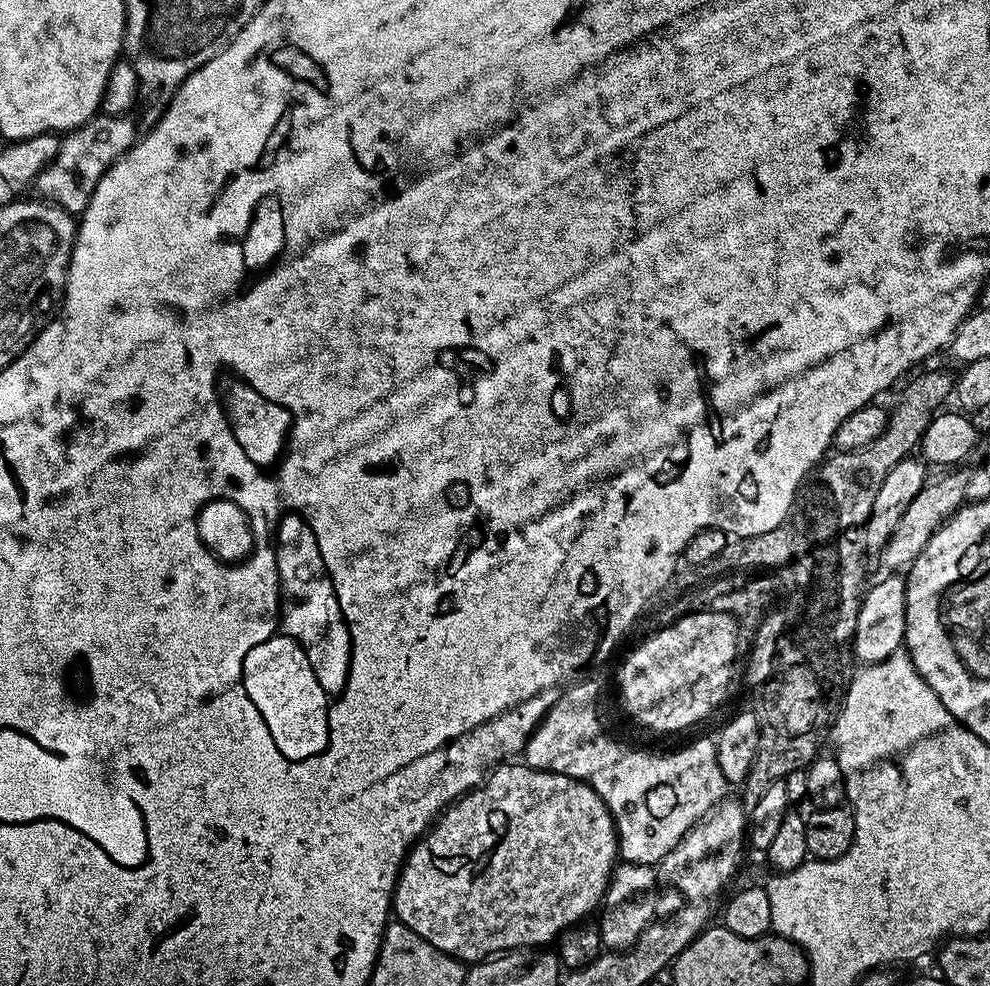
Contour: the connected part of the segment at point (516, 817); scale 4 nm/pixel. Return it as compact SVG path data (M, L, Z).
M501 762L484 777L477 788L465 792L459 800L452 801L439 816L435 824L412 845L404 864L400 867L400 877L392 895L392 912L399 923L405 924L418 938L426 938L430 946L442 950L447 956L471 966L482 960L507 954L517 950L540 950L557 939L561 932L573 927L597 911L603 905L604 895L612 877L612 869L618 863L618 841L616 824L612 821L610 810L602 798L589 784L570 778L566 774L543 772L530 768L523 762Z

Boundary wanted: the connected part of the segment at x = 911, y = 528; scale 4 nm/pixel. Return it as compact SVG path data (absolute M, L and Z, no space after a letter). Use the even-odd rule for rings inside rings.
M944 470L941 472L944 473L941 476L933 475L924 483L922 490L918 490L918 498L914 498L914 502L910 502L910 510L906 510L906 514L902 514L902 522L898 522L898 526L892 531L887 544L884 545L882 559L884 559L886 567L892 568L888 570L907 569L918 558L918 554L922 554L926 542L930 542L934 533L959 508L964 507L968 472L964 470Z

